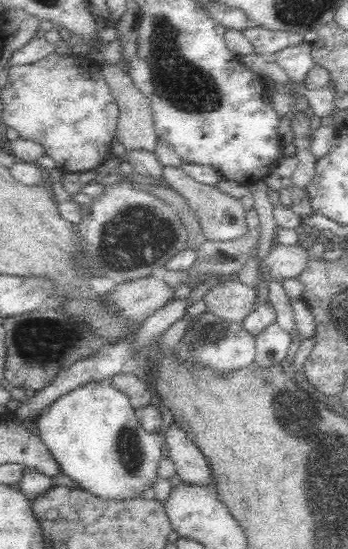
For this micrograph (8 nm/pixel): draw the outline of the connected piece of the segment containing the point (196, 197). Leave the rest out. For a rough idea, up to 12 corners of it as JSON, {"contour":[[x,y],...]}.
{"contour":[[163,166],[165,182],[186,199],[206,241],[250,230],[237,199]]}

